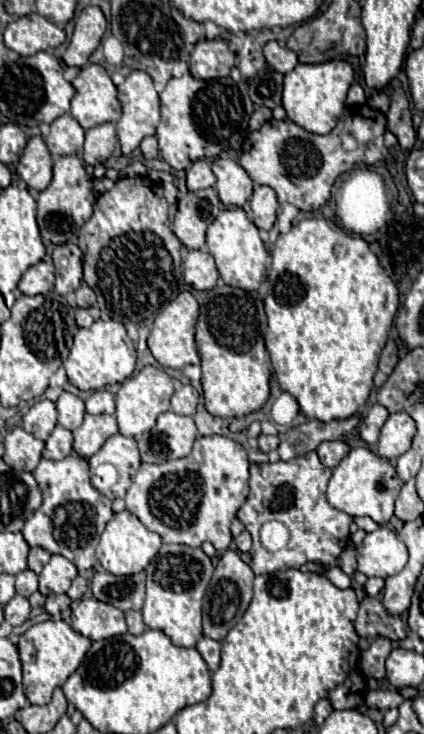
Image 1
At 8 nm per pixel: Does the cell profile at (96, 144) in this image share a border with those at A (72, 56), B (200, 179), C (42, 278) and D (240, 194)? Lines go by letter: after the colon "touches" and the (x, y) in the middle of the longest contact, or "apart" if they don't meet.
A: apart
B: apart
C: apart
D: apart

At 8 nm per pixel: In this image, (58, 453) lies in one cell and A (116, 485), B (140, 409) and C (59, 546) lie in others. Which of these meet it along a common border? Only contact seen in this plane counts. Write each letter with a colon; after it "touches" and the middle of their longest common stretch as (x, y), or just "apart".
A: apart
B: apart
C: touches (58, 459)

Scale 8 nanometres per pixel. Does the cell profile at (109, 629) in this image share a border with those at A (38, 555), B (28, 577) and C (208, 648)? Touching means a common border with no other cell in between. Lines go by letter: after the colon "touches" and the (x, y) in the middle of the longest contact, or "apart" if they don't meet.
A: apart
B: apart
C: apart

